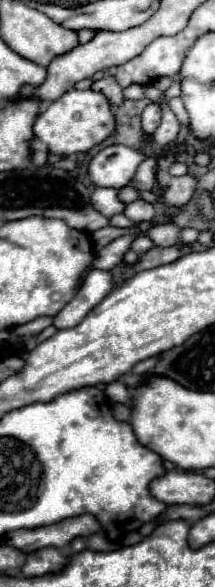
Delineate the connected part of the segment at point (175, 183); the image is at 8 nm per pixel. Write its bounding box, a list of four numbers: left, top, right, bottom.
[157,157,197,207]

